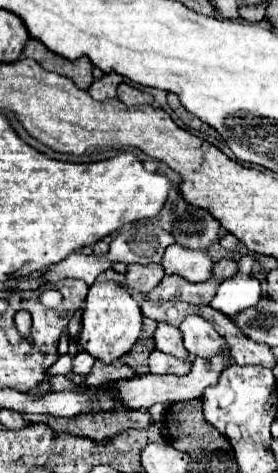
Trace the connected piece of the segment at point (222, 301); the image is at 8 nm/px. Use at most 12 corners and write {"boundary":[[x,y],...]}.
{"boundary":[[253,257],[239,259],[239,269],[221,283],[213,307],[237,315],[243,305],[261,299],[251,283]]}

